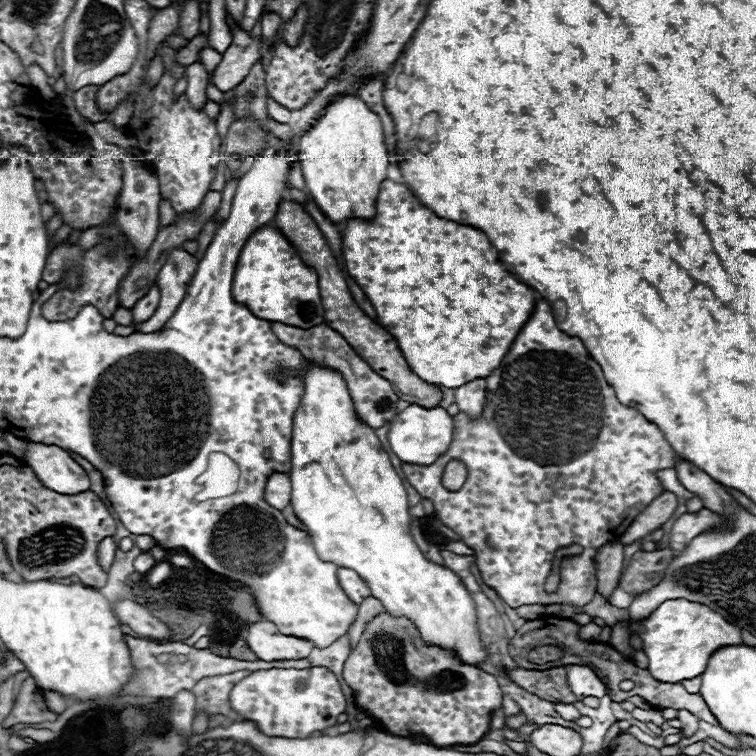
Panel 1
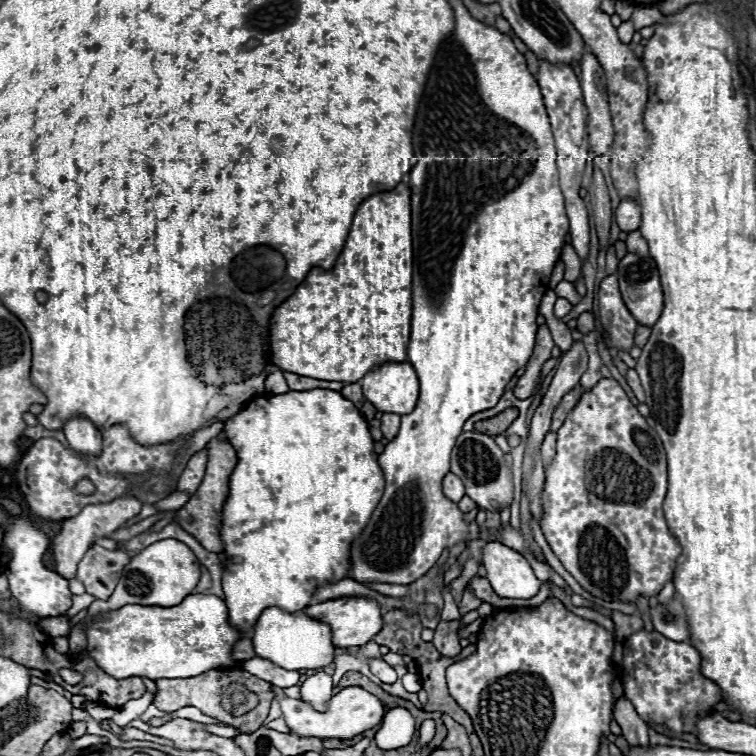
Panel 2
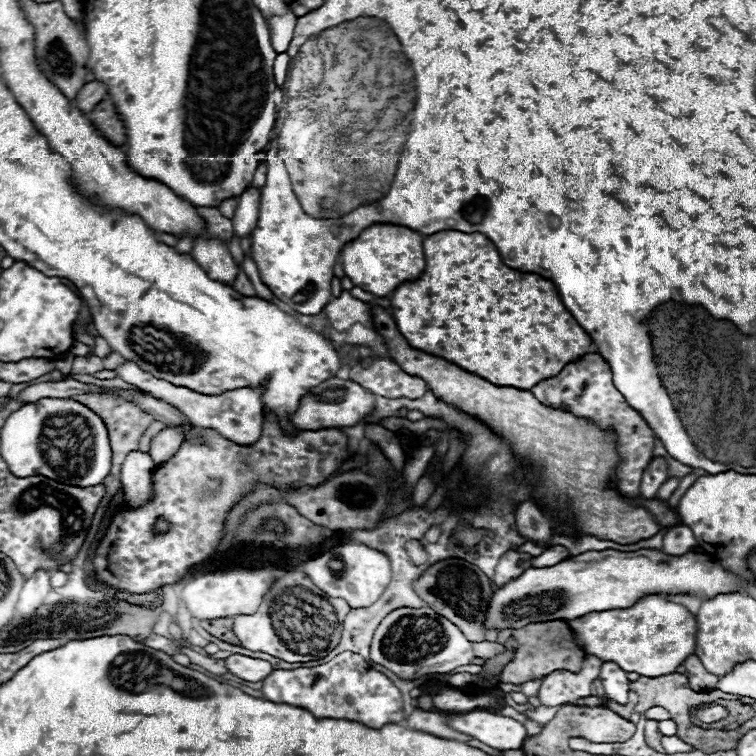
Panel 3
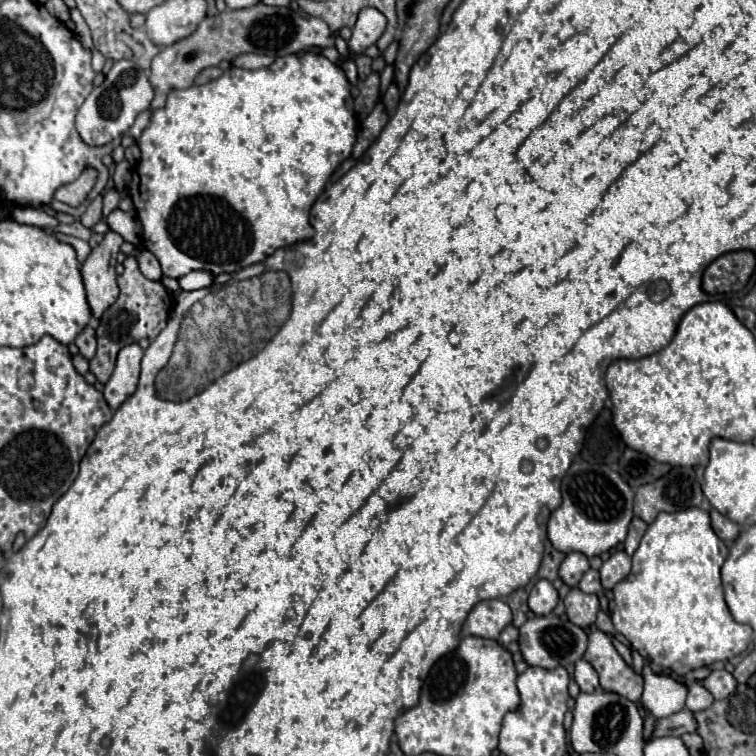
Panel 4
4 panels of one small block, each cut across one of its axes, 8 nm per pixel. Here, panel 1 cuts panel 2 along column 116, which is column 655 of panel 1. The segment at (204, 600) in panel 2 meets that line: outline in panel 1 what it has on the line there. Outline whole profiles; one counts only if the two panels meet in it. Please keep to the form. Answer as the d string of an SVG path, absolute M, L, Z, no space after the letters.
M666 600L648 618L630 622L628 628L630 628L630 634L640 636L642 652L648 656L648 670L660 682L682 682L682 680L700 676L706 670L708 658L712 656L712 652L716 652L722 646L732 646L732 644L742 642L738 626L732 626L730 622L726 622L720 614L716 614L708 606L698 604L698 602L688 602L688 600Z

